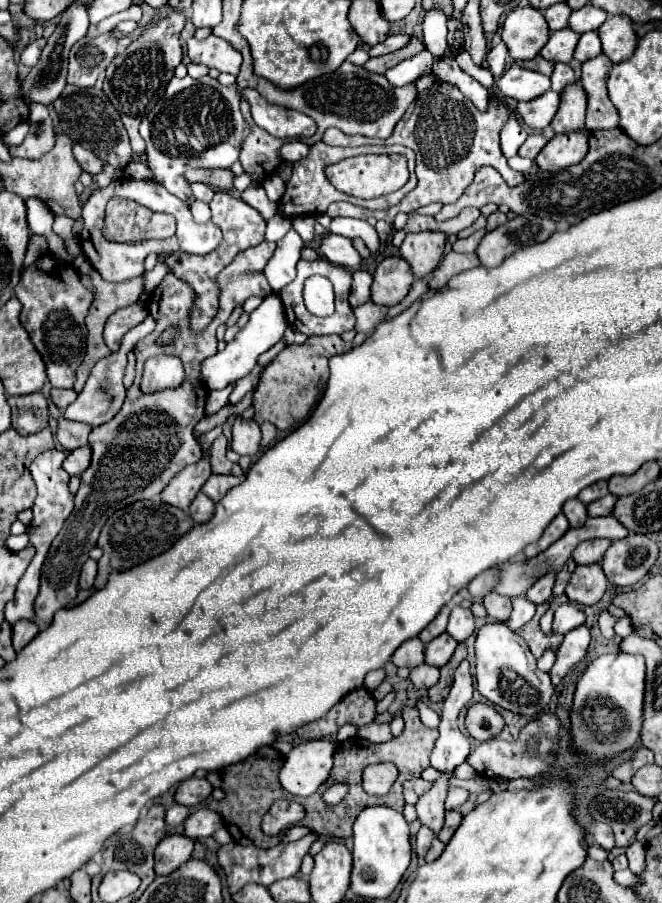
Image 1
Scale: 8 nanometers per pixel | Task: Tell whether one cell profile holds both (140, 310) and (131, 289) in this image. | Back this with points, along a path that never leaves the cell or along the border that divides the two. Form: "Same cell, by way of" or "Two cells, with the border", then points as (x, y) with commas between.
Two cells, with the border (111, 352), (103, 339), (105, 323), (120, 308), (125, 308), (139, 302)

